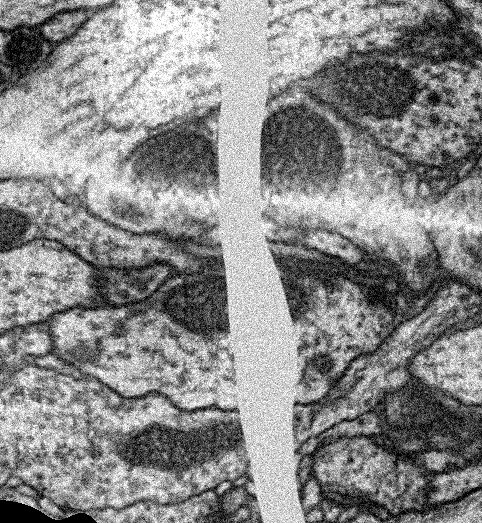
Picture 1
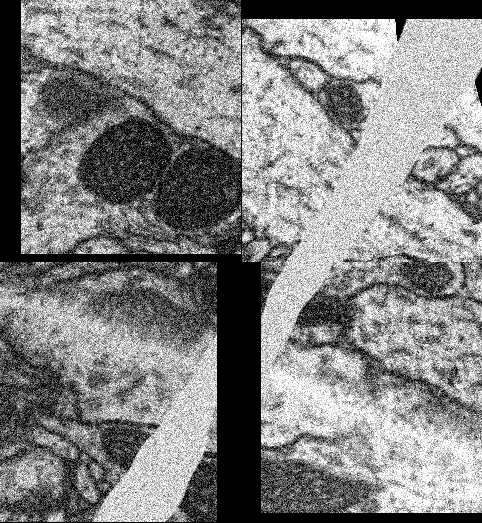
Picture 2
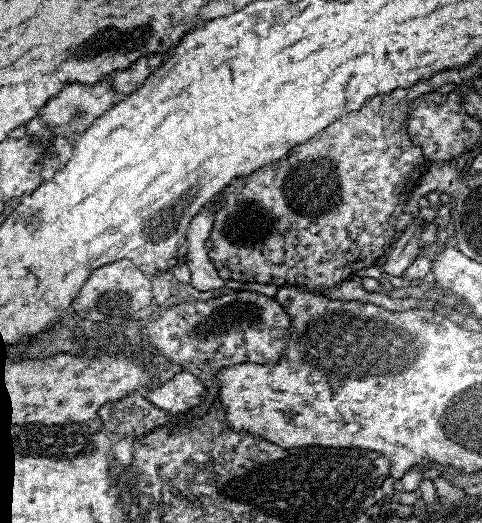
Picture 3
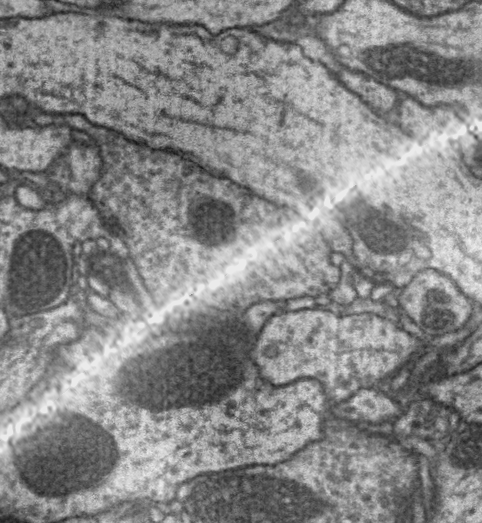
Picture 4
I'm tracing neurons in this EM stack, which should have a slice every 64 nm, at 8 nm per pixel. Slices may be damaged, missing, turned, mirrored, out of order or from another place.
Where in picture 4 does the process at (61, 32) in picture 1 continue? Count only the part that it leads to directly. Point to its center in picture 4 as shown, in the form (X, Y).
(380, 96)

